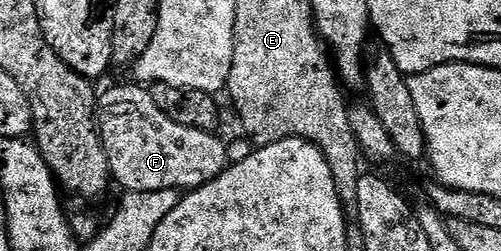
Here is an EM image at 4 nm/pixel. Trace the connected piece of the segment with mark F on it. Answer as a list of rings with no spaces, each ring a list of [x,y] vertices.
[[[140,84],[117,85],[104,94],[97,102],[97,124],[101,135],[101,145],[109,160],[109,171],[114,182],[122,185],[122,190],[131,192],[163,191],[176,189],[192,191],[200,185],[211,183],[230,164],[231,157],[225,154],[225,145],[213,131],[192,129],[175,123],[155,103],[153,93]]]

